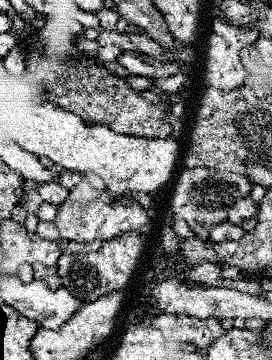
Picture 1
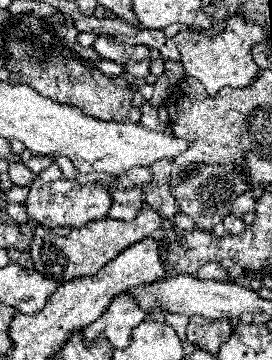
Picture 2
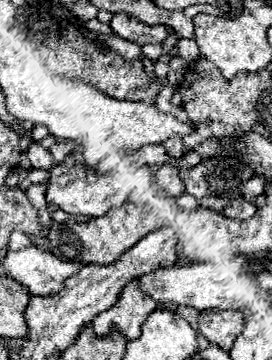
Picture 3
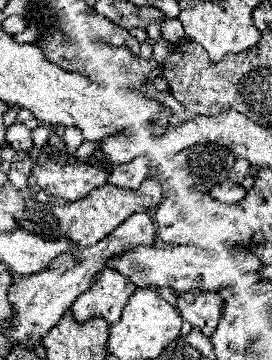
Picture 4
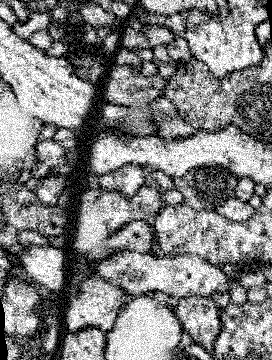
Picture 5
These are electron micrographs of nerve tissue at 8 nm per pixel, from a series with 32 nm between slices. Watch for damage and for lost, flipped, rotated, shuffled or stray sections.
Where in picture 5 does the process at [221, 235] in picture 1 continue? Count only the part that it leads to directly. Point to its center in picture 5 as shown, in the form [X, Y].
[234, 210]

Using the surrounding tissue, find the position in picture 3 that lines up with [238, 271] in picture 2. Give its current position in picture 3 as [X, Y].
[243, 257]

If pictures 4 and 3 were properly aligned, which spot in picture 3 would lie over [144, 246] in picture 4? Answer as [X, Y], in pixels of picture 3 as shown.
[162, 264]

